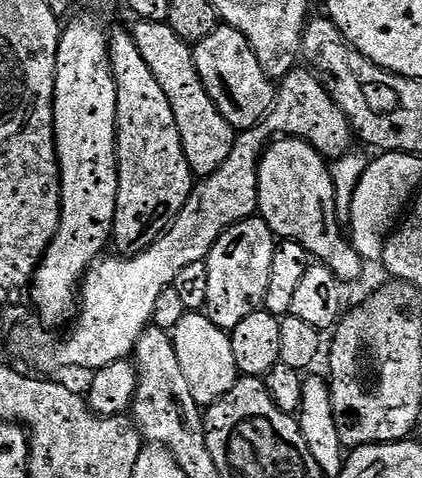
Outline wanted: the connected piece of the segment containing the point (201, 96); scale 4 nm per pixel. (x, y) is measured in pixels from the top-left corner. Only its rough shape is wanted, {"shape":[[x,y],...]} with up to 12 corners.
{"shape":[[165,22],[133,35],[177,122],[192,173],[212,176],[233,150],[197,74],[192,45]]}

